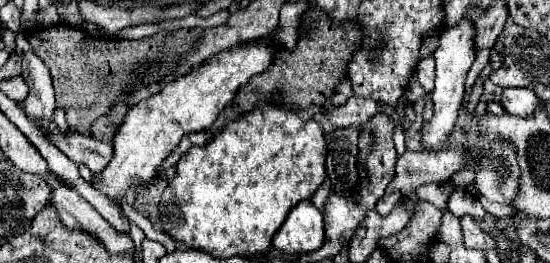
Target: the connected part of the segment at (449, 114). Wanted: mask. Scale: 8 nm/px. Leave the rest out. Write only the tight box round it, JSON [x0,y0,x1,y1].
[421,18,475,146]

